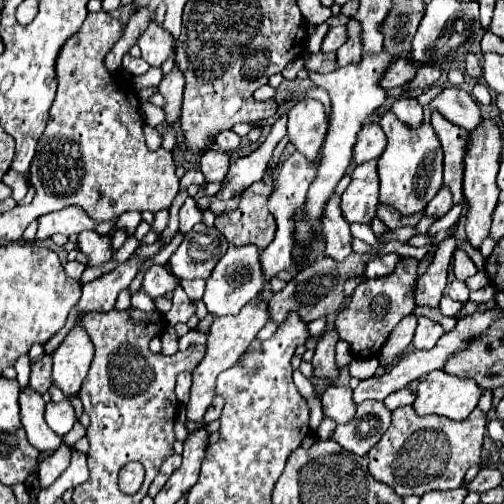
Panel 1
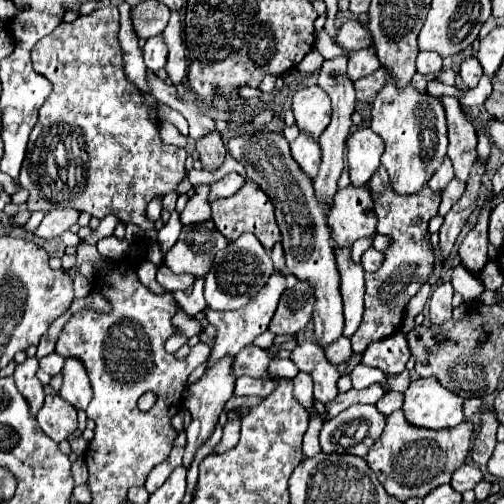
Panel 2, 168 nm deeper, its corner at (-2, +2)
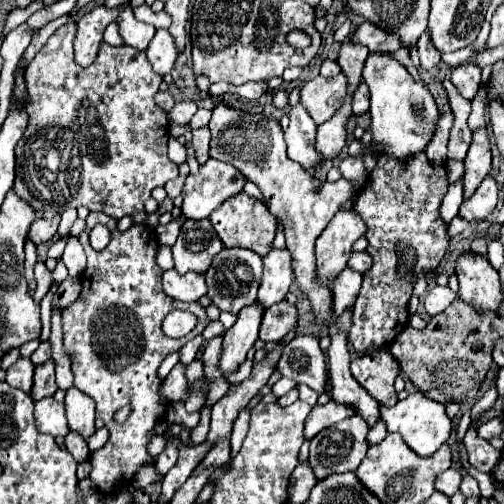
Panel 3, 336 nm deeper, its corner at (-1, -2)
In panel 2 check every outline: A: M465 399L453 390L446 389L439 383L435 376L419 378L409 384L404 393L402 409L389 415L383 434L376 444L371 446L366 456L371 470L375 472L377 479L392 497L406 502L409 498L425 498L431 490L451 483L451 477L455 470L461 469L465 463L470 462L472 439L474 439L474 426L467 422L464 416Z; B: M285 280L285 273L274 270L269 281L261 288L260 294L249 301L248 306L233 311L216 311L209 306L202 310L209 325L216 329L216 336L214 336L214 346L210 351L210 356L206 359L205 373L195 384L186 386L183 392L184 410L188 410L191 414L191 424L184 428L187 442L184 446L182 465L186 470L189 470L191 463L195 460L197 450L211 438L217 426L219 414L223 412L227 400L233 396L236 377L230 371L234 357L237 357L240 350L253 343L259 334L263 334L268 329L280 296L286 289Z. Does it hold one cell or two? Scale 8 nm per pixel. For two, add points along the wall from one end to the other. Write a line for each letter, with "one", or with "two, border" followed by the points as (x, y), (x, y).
A: two, border (402, 409), (404, 417), (420, 427), (432, 429), (453, 427), (465, 420)
B: two, border (233, 357), (226, 356), (217, 364), (206, 369)

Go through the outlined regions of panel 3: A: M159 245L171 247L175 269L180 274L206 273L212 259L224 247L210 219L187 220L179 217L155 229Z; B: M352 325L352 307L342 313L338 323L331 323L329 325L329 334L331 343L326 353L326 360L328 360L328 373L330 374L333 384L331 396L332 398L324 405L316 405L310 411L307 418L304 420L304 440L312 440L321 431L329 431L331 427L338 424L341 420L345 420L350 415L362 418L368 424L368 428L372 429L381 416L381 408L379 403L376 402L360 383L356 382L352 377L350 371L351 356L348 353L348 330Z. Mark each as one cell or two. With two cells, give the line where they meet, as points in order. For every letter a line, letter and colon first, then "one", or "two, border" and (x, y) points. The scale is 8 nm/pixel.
A: two, border (185, 219), (179, 228), (175, 241), (170, 246)
B: two, border (330, 399), (337, 404), (346, 405), (353, 414)

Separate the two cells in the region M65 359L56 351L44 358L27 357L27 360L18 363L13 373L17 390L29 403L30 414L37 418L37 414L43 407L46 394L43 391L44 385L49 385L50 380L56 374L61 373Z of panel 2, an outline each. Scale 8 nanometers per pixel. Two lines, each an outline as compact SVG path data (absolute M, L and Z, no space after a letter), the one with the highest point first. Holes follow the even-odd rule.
M56 351L48 354L44 358L39 359L39 369L37 369L37 379L41 381L41 385L49 385L50 380L56 374L61 373L64 366L65 359Z
M27 357L27 360L18 363L13 373L13 378L17 390L29 403L30 414L33 418L37 418L37 414L43 407L46 394L43 391L41 381L37 379L37 369L39 369L39 359L37 357Z

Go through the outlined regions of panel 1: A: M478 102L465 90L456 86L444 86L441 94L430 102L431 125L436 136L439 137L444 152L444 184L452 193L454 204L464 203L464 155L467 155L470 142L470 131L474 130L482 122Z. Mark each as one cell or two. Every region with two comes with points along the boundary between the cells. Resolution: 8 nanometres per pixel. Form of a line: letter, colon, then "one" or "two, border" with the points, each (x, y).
A: two, border (432, 111), (437, 110), (453, 123), (469, 131)

